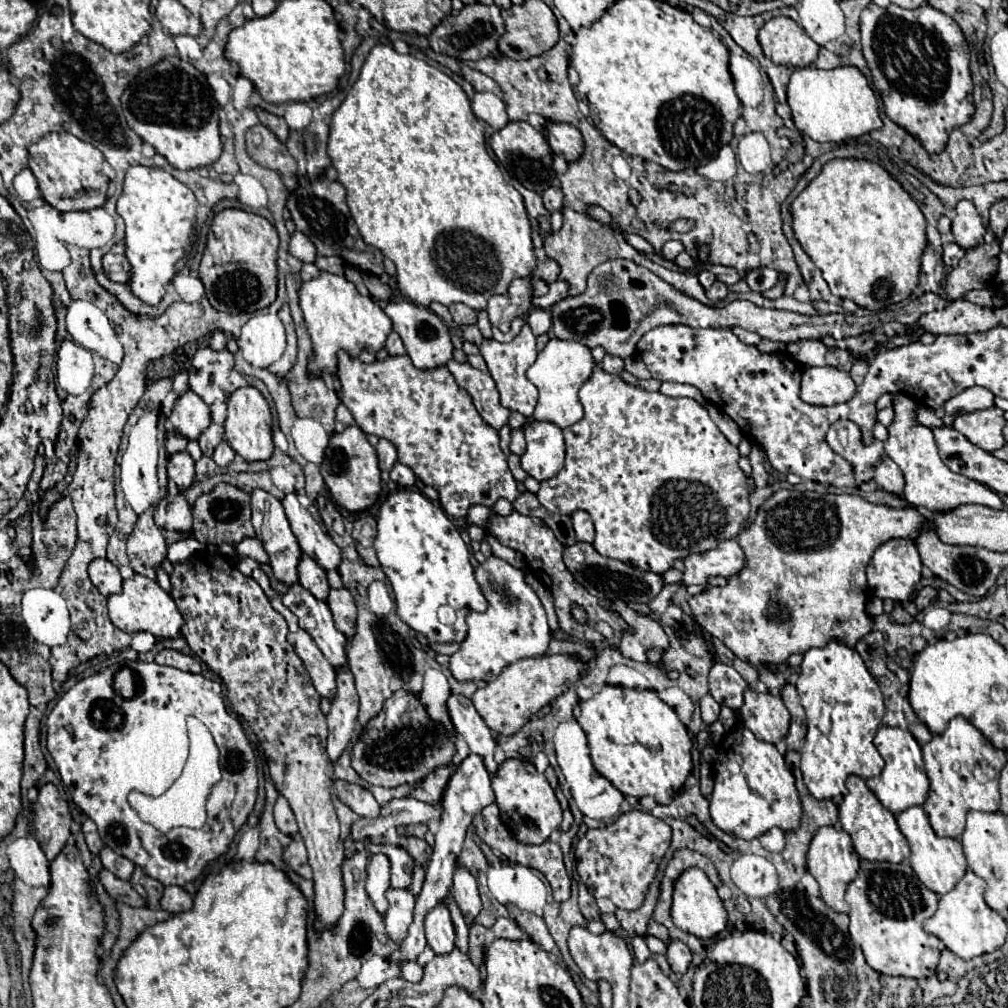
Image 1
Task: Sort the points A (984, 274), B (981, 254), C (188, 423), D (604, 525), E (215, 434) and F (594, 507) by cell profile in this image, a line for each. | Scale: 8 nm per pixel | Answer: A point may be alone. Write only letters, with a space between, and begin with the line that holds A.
A B
C
D F
E

